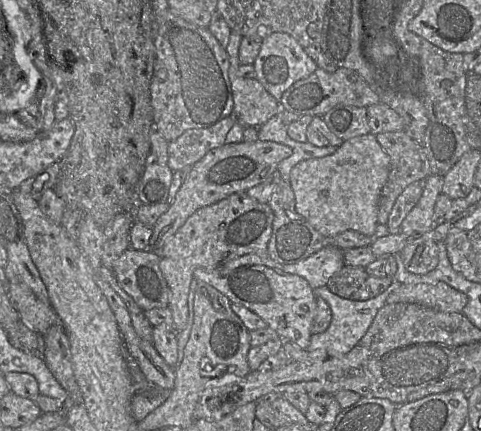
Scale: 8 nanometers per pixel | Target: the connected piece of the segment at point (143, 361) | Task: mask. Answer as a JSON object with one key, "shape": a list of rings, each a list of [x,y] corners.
{"shape":[[[96,274],[95,282],[115,316],[125,348],[136,360],[147,382],[159,391],[169,392],[175,383],[175,368],[165,363],[152,342],[146,341],[136,334],[124,301],[111,286]]]}

